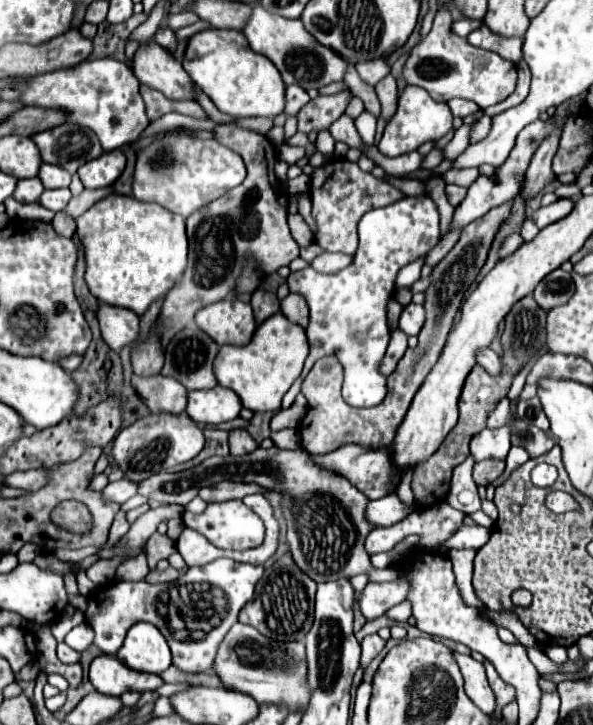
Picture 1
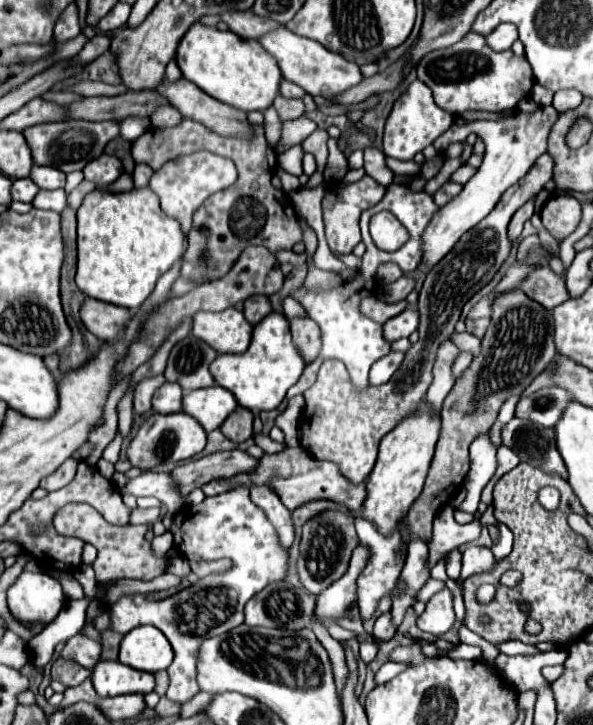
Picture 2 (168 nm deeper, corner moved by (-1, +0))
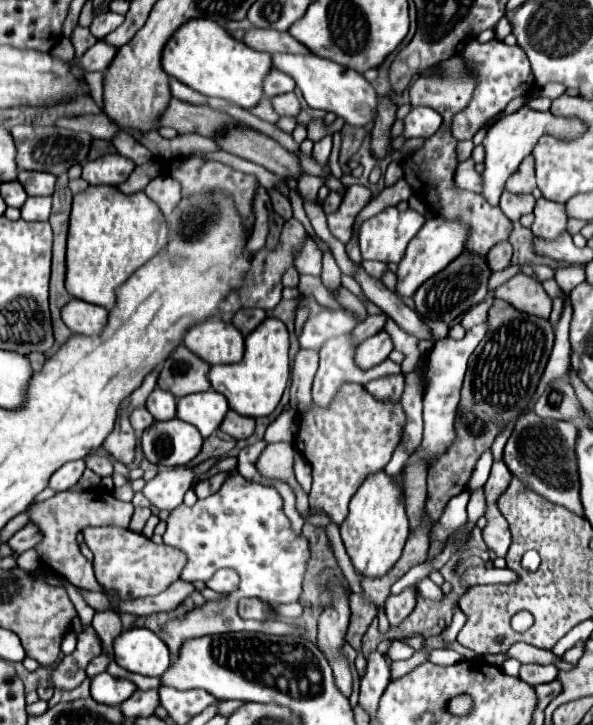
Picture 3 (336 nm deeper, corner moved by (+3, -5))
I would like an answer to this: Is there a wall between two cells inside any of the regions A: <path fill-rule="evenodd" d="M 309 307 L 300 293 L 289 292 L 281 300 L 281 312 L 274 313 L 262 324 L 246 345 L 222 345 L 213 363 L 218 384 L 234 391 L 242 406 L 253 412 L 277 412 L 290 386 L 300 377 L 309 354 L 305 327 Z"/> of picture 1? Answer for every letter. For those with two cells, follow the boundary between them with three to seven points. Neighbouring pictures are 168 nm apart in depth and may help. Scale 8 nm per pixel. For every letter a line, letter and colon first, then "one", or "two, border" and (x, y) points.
A: two, border (280, 312), (292, 321), (304, 328)

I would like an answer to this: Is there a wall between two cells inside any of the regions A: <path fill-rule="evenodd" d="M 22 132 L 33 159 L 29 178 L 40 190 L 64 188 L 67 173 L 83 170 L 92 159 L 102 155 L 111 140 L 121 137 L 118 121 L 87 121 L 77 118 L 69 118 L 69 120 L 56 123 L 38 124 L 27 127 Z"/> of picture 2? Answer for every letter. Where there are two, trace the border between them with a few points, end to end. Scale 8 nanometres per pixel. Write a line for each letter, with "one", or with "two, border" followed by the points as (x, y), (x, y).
A: two, border (33, 164), (54, 166), (65, 174)

